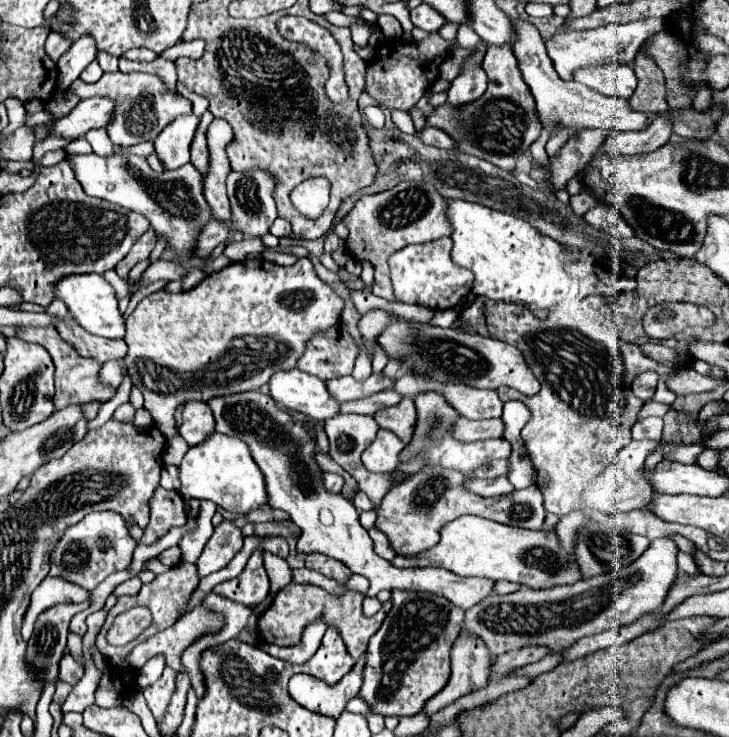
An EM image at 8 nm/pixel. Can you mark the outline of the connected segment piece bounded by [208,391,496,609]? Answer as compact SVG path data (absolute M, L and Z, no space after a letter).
M248 391L230 397L216 397L214 401L208 401L208 405L214 413L218 433L232 435L248 443L254 461L266 477L270 505L274 509L288 511L292 515L292 521L302 529L302 535L296 543L298 553L312 553L314 549L346 563L350 571L362 571L362 575L370 579L370 587L364 597L376 597L372 595L372 583L376 593L382 589L438 593L462 609L470 609L492 595L496 581L484 577L458 577L438 567L396 569L388 561L382 561L370 545L368 531L358 521L356 507L342 495L334 495L324 487L322 469L314 459L314 455L318 453L318 445L316 439L306 431L304 421L298 421L288 411L280 409L270 395Z

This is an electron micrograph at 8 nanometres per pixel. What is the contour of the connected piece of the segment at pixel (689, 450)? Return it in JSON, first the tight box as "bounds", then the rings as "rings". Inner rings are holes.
{"bounds":[666,441,704,463],"rings":[[[698,441],[698,443],[694,443],[694,445],[680,445],[678,449],[666,453],[666,457],[668,457],[670,461],[678,461],[678,463],[694,463],[696,457],[698,457],[698,453],[700,453],[702,449],[704,449],[704,447],[702,447],[702,441]]]}

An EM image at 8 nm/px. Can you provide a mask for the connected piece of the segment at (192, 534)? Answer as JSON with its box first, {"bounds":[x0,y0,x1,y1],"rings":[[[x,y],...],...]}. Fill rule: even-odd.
{"bounds":[178,501,217,563],"rings":[[[200,501],[200,525],[196,525],[190,531],[186,531],[182,535],[182,539],[178,541],[178,547],[182,551],[182,561],[188,561],[188,563],[196,563],[198,561],[204,545],[212,537],[214,527],[212,527],[211,520],[216,511],[217,506],[212,501]]]}

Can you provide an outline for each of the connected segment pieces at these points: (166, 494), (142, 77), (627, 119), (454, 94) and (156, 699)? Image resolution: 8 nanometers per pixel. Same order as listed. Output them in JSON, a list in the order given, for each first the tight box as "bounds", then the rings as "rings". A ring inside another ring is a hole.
[{"bounds":[140,487,186,545],"rings":[[[158,487],[158,493],[154,493],[154,501],[150,501],[150,520],[140,543],[151,545],[156,543],[172,529],[186,525],[186,513],[184,513],[184,499],[176,491],[166,491]]]},{"bounds":[70,73,192,147],"rings":[[[104,73],[98,83],[88,85],[84,81],[76,81],[70,87],[80,97],[94,97],[94,95],[106,95],[114,97],[118,101],[118,109],[114,115],[114,121],[108,125],[108,135],[116,147],[132,147],[136,143],[148,141],[158,137],[158,133],[174,121],[178,115],[186,115],[192,111],[192,105],[188,99],[180,97],[178,93],[170,91],[160,77],[150,73]]]},{"bounds":[514,19,670,133],"rings":[[[518,19],[514,21],[518,41],[514,43],[514,55],[520,63],[520,71],[524,75],[526,85],[530,87],[534,99],[536,99],[536,109],[542,121],[558,121],[558,125],[552,129],[556,133],[560,127],[594,127],[594,129],[610,129],[610,131],[642,131],[654,121],[656,117],[664,117],[670,111],[664,113],[642,113],[630,107],[628,101],[614,99],[602,93],[596,93],[582,83],[564,83],[558,73],[554,71],[554,65],[546,53],[542,37],[538,37],[538,31],[534,25]]]},{"bounds":[446,43,488,109],"rings":[[[486,43],[478,45],[476,53],[464,63],[464,71],[452,81],[446,103],[454,105],[454,109],[460,109],[460,107],[472,103],[484,95],[488,77],[482,69],[482,57],[484,57],[486,49],[488,49]]]},{"bounds":[144,667,176,721],"rings":[[[166,667],[164,673],[162,673],[162,677],[154,685],[150,685],[150,687],[144,689],[146,703],[148,703],[150,711],[154,713],[156,721],[162,719],[162,713],[164,713],[166,705],[170,703],[170,697],[174,693],[174,677],[176,677],[176,671],[170,669],[170,667]]]}]

